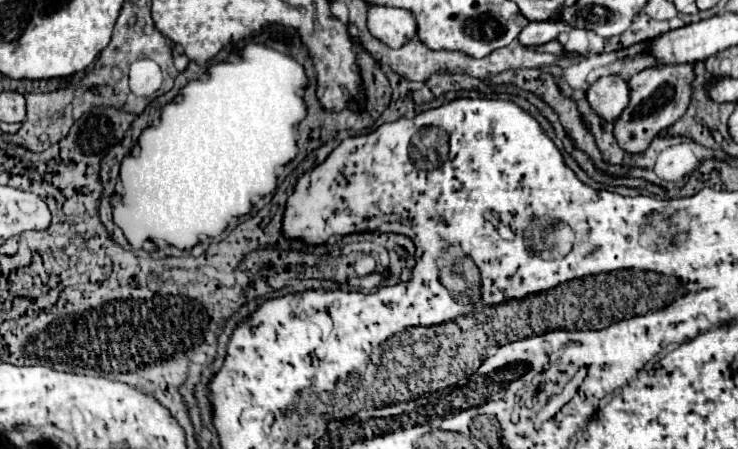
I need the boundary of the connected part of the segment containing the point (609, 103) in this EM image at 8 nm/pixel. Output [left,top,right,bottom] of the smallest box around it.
[587,74,629,122]

